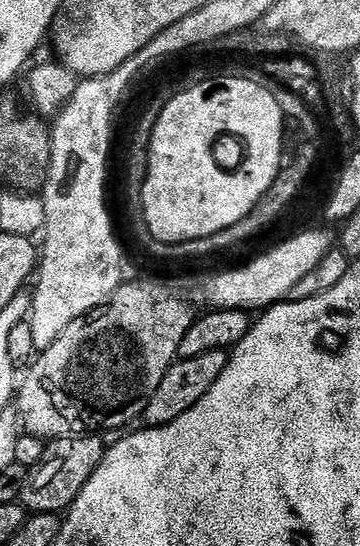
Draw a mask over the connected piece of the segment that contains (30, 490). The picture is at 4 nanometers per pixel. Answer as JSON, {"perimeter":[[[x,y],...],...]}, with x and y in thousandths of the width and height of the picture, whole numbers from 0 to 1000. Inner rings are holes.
{"perimeter":[[[244,791],[228,799],[133,808],[122,815],[114,842],[75,863],[69,901],[58,901],[53,910],[64,932],[89,943],[161,943],[203,925],[225,901],[225,894],[236,894],[247,872],[258,872],[258,864],[275,855],[286,841],[292,815],[286,817],[286,810],[275,802],[283,800]]]}

